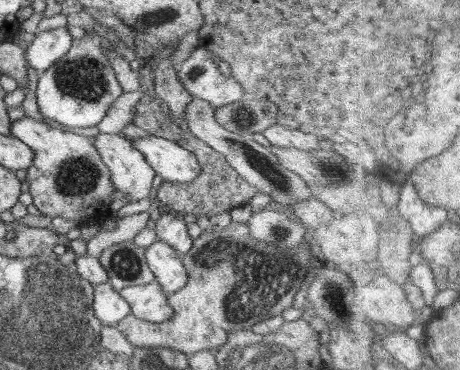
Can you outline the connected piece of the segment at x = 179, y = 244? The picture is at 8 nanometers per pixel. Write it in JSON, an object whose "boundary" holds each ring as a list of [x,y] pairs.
{"boundary":[[[167,209],[156,221],[156,236],[158,240],[166,242],[182,257],[187,254],[194,241],[189,236],[188,225],[183,221],[182,215]]]}

